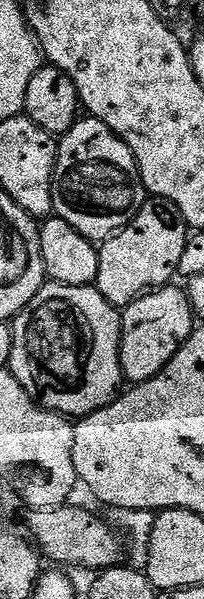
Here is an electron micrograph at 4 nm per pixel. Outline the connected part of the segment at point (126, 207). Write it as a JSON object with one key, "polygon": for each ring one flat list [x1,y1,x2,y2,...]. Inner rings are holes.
{"polygon":[[86,115,61,134,54,164,52,203,54,213,64,223,76,227,89,241,101,243,123,229,147,199,132,151,103,121]]}

